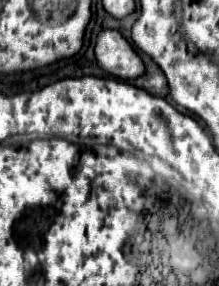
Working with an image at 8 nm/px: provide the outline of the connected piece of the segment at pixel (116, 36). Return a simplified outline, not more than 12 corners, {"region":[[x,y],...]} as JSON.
{"region":[[118,30],[98,34],[94,56],[104,72],[132,80],[142,60]]}

